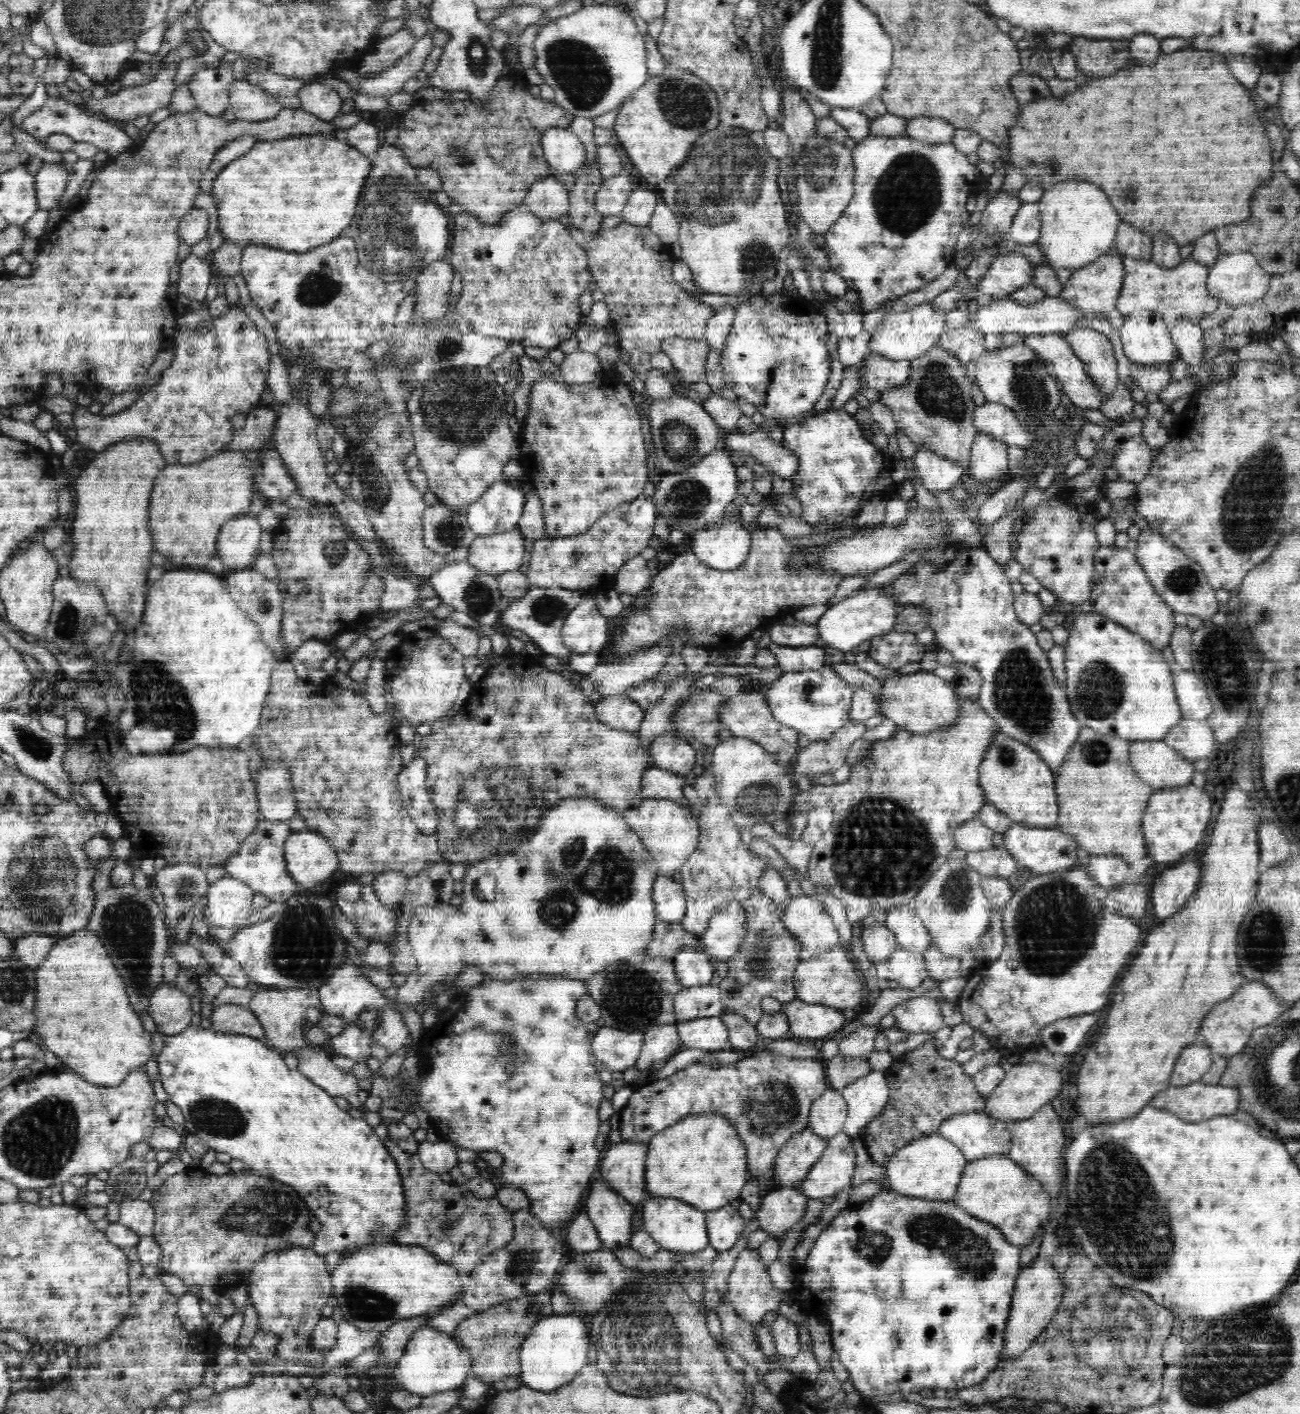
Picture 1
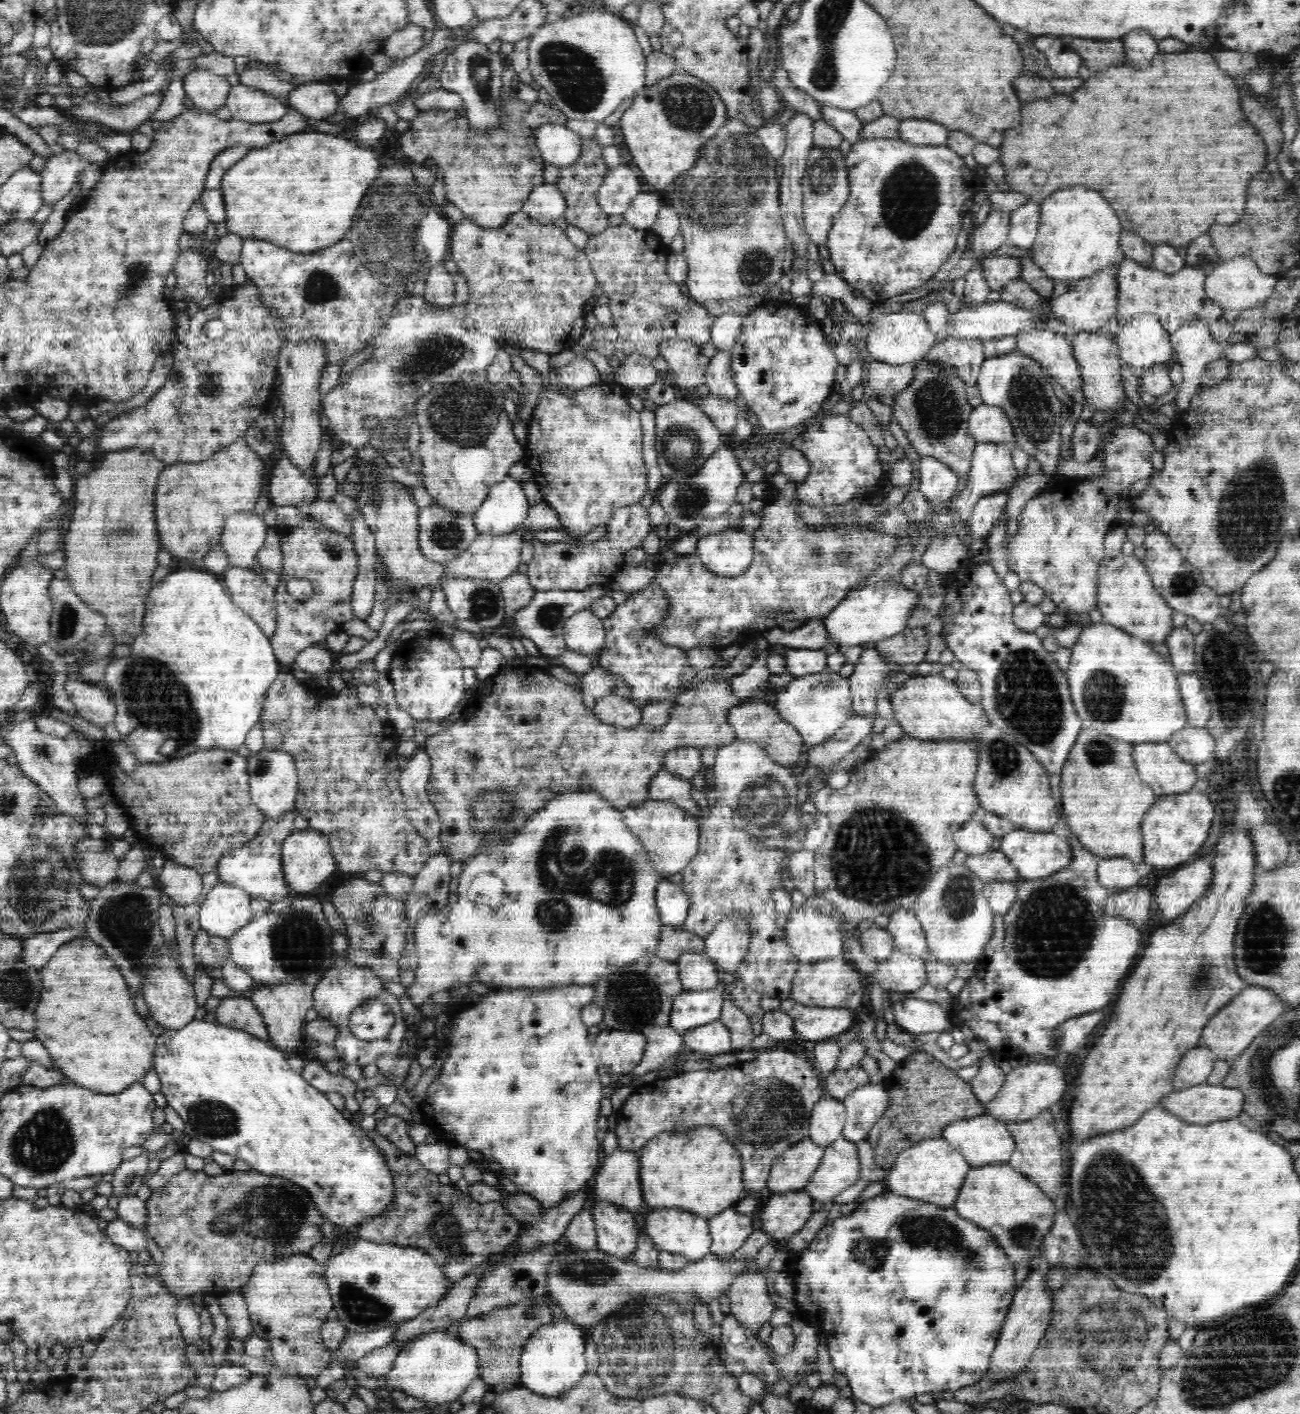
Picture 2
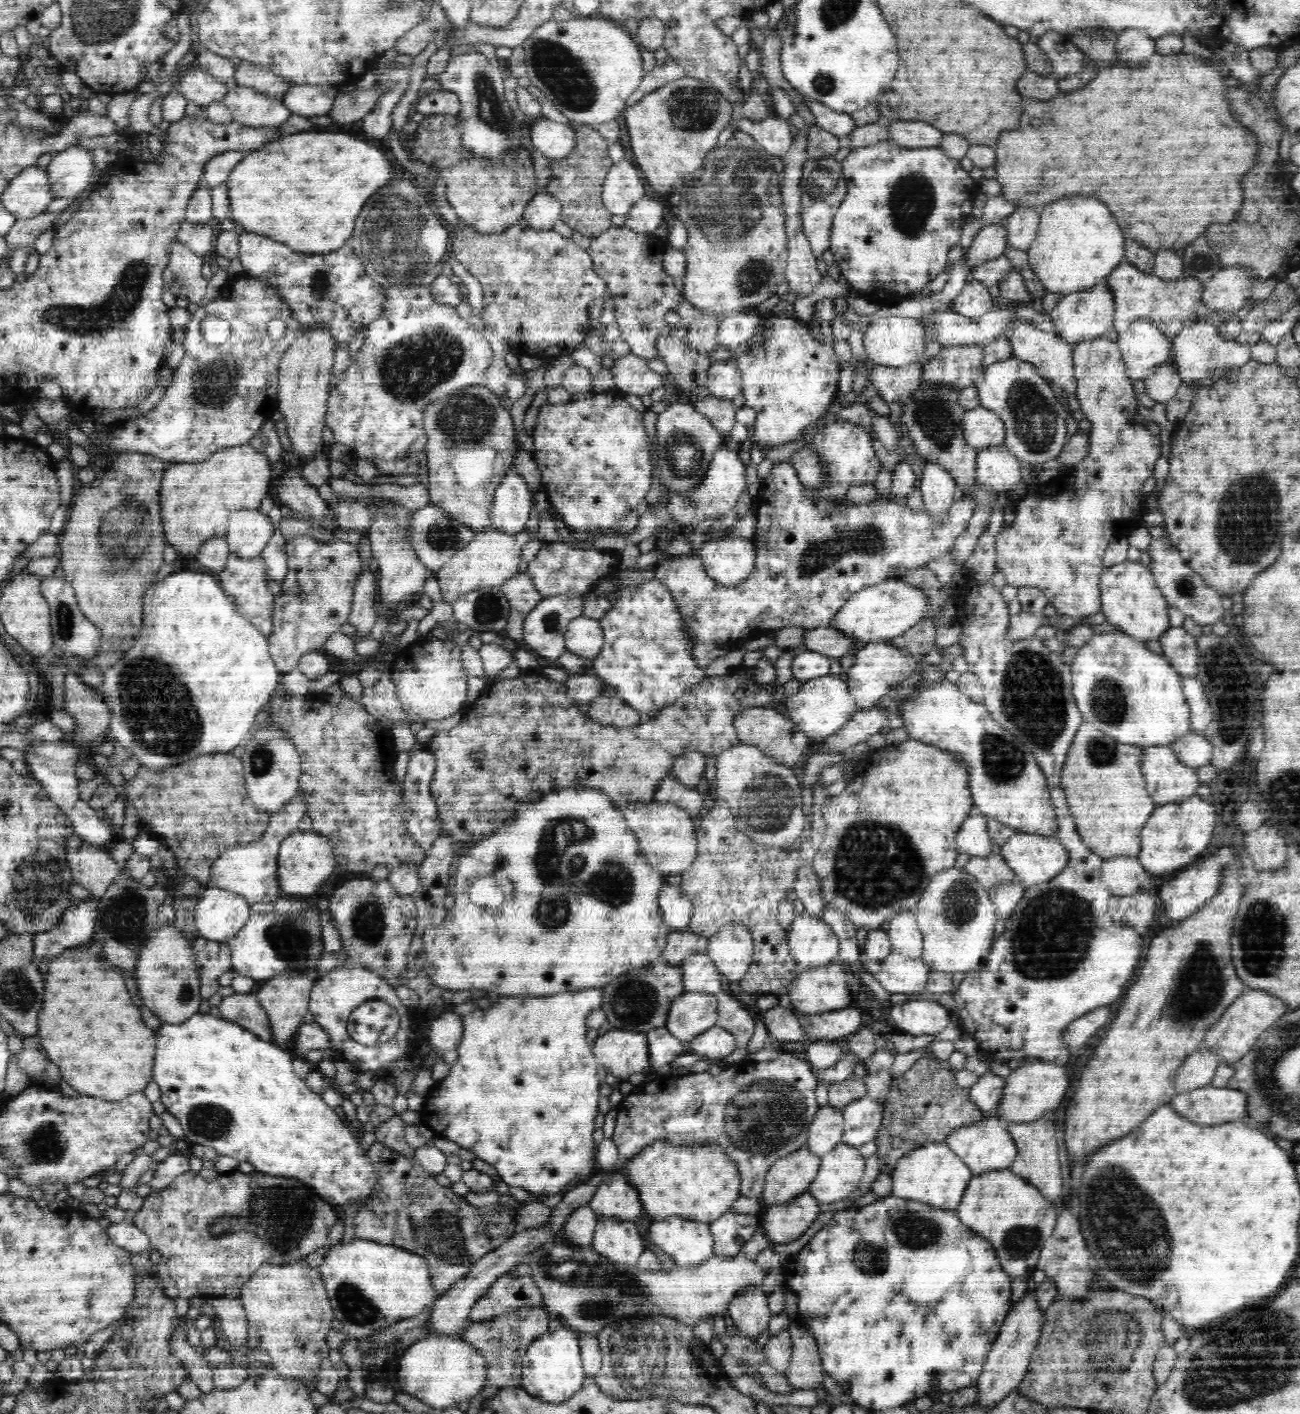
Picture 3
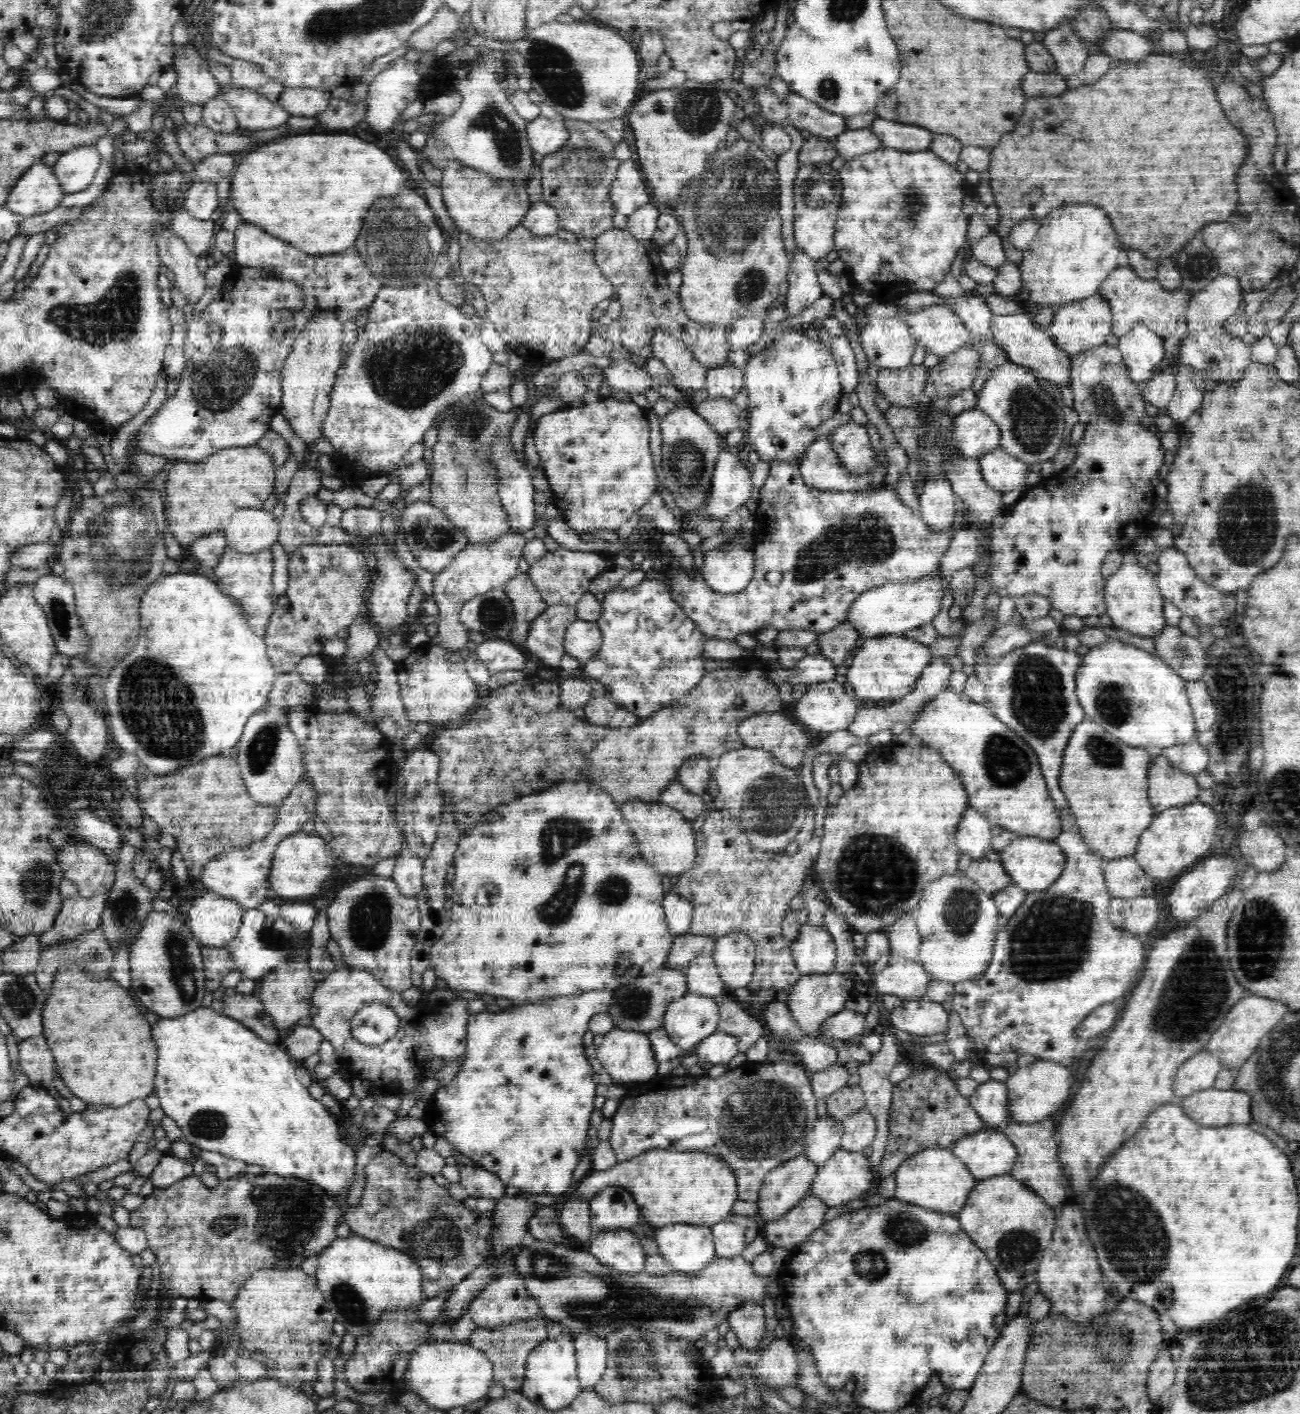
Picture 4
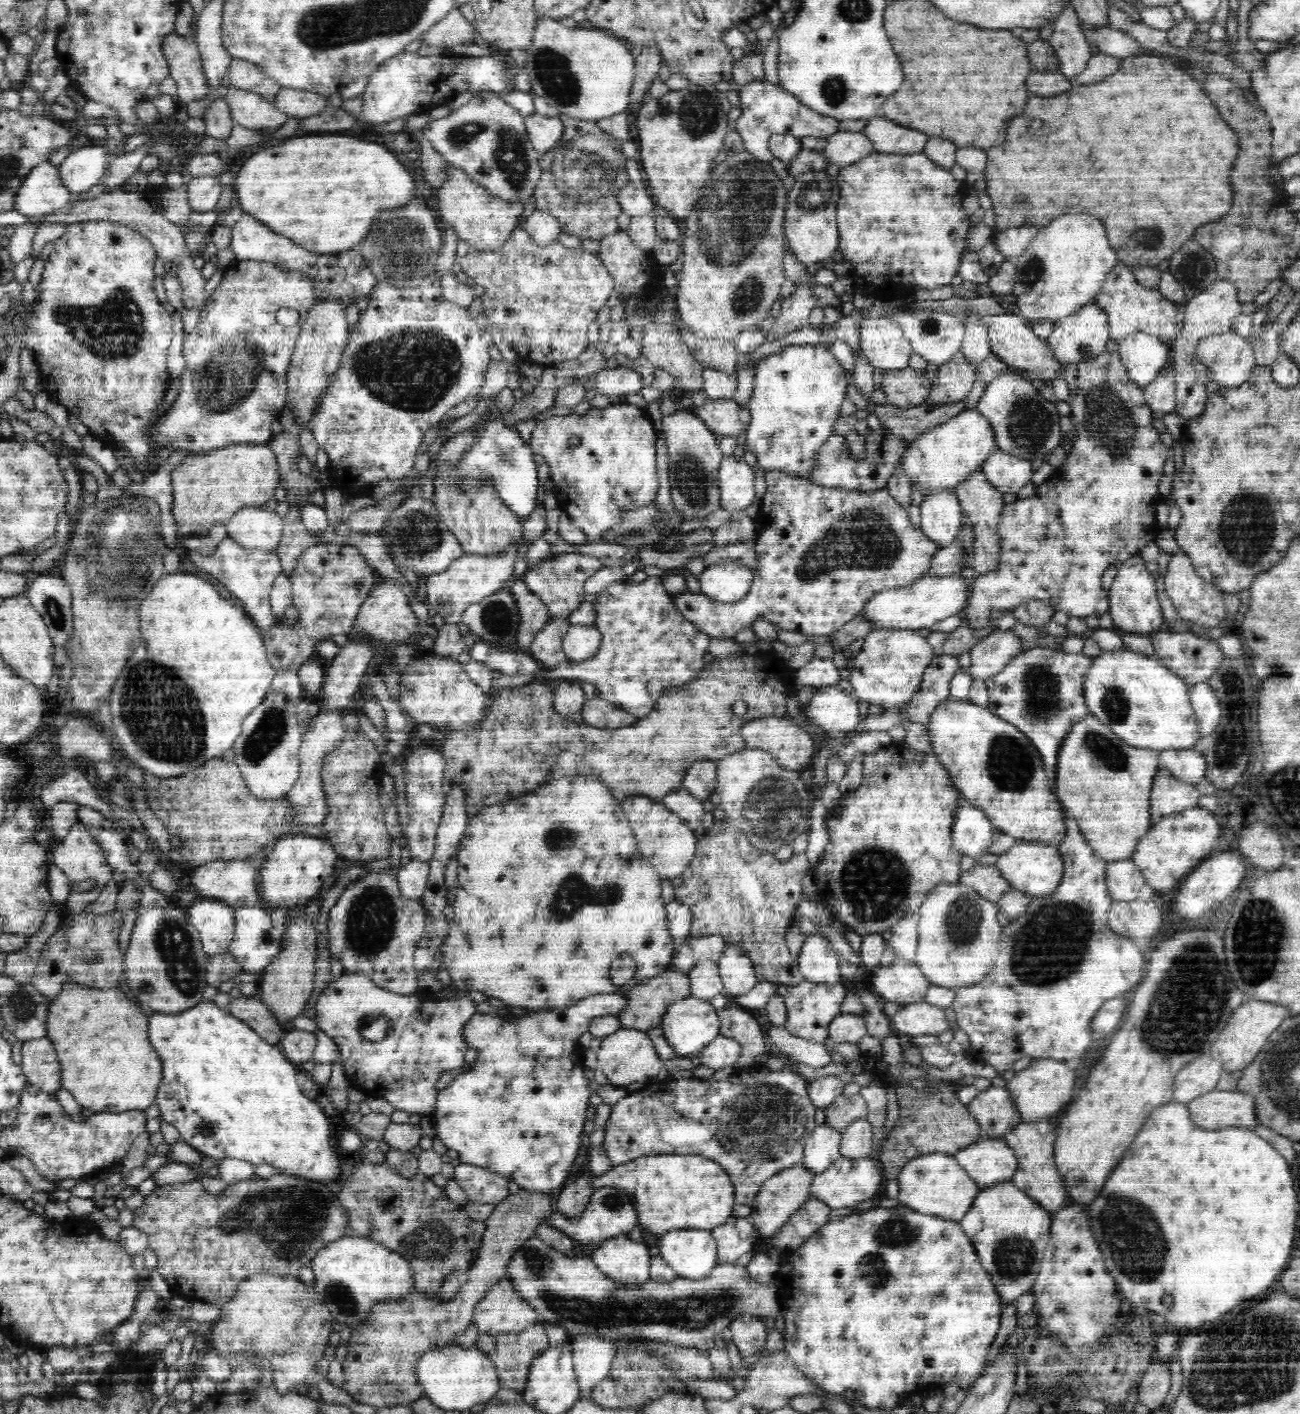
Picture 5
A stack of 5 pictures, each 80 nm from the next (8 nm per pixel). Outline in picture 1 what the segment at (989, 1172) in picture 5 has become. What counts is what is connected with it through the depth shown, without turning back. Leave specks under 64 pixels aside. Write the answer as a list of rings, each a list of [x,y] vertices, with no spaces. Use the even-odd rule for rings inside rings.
[[[965,1111],[946,1118],[938,1134],[952,1142],[967,1162],[1010,1153],[1012,1136],[1007,1123],[985,1111]]]

